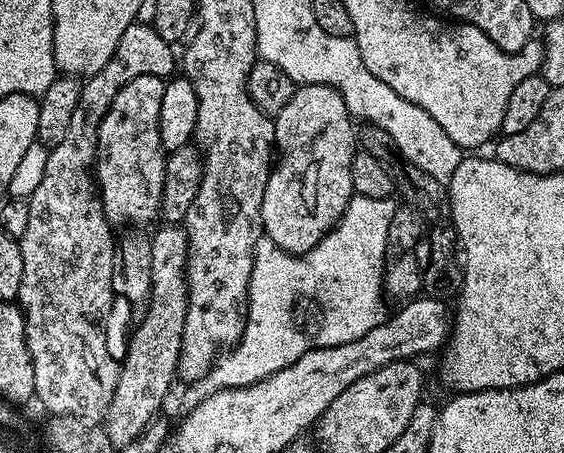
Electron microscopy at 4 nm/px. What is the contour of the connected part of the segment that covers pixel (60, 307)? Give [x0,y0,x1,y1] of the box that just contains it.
[18,22,178,421]

